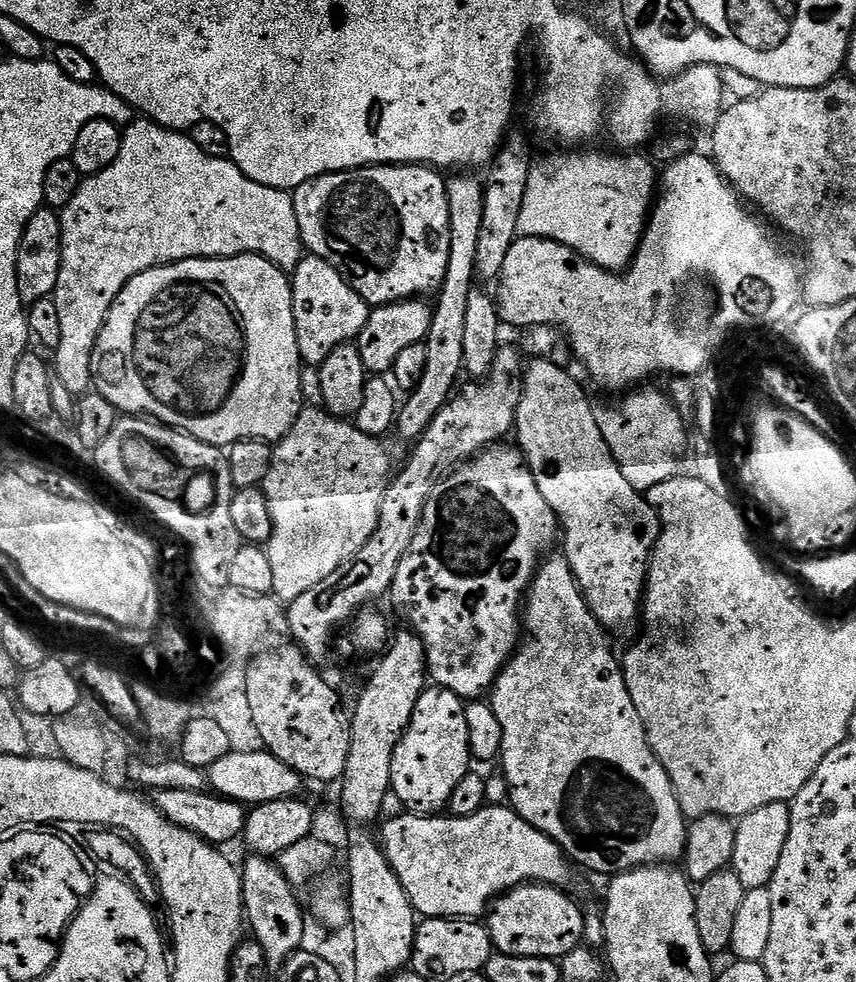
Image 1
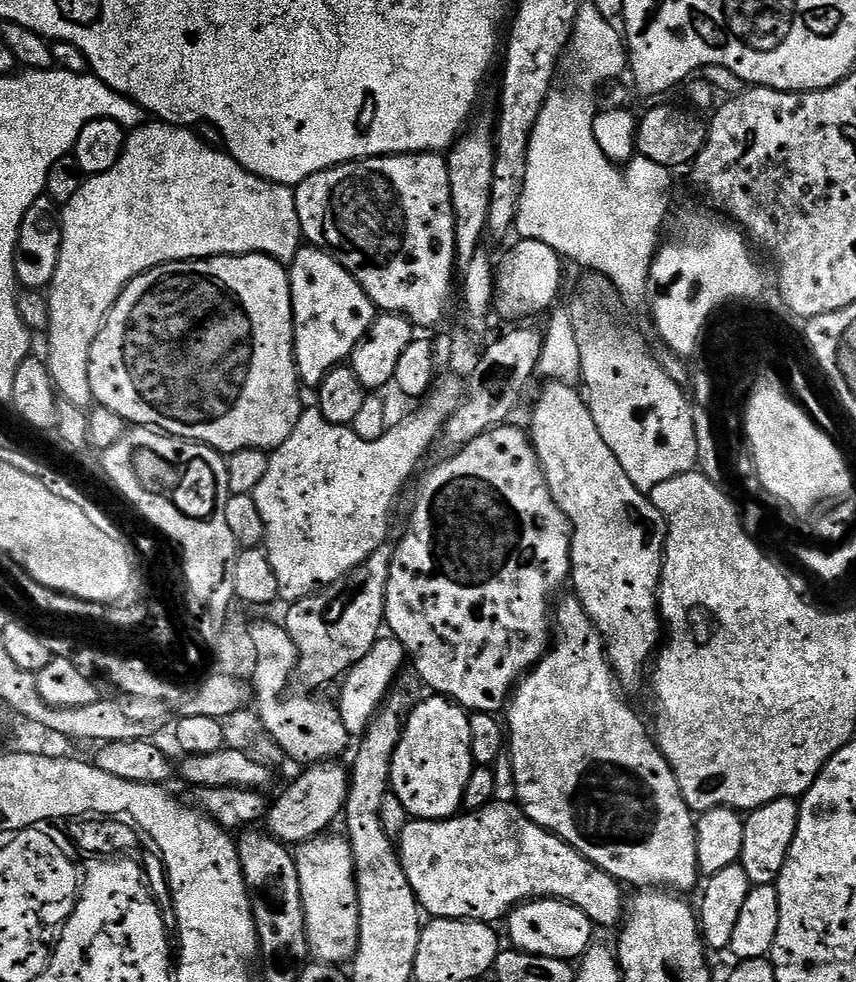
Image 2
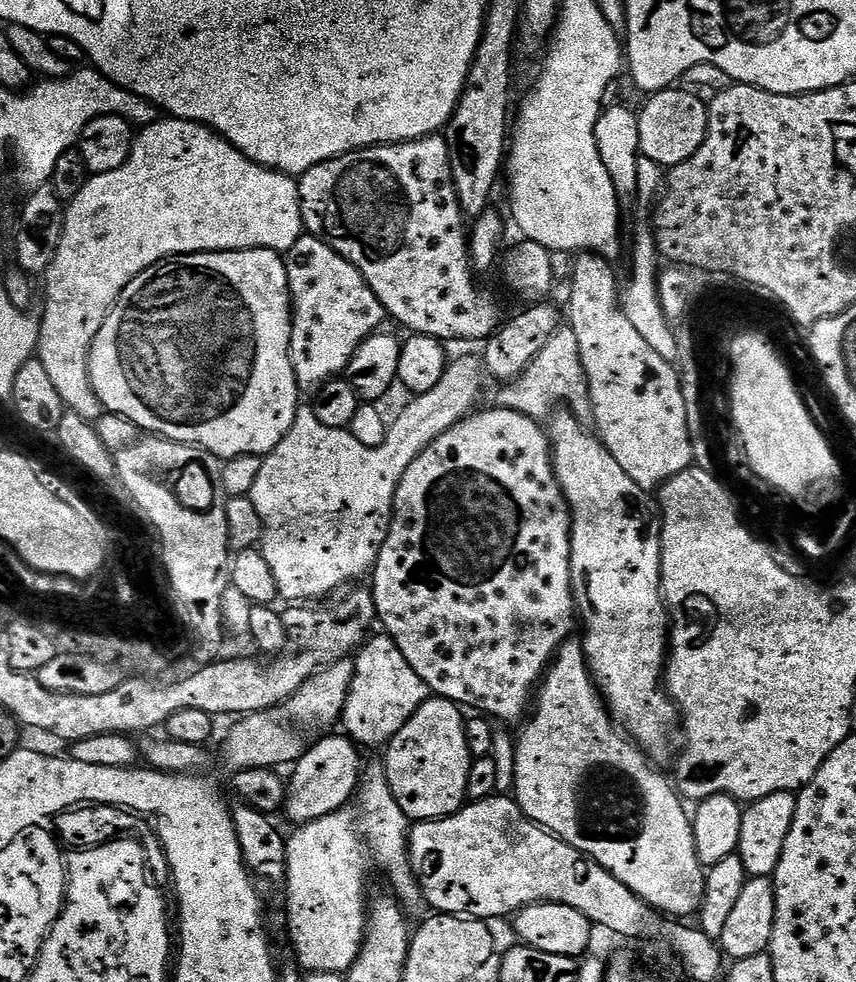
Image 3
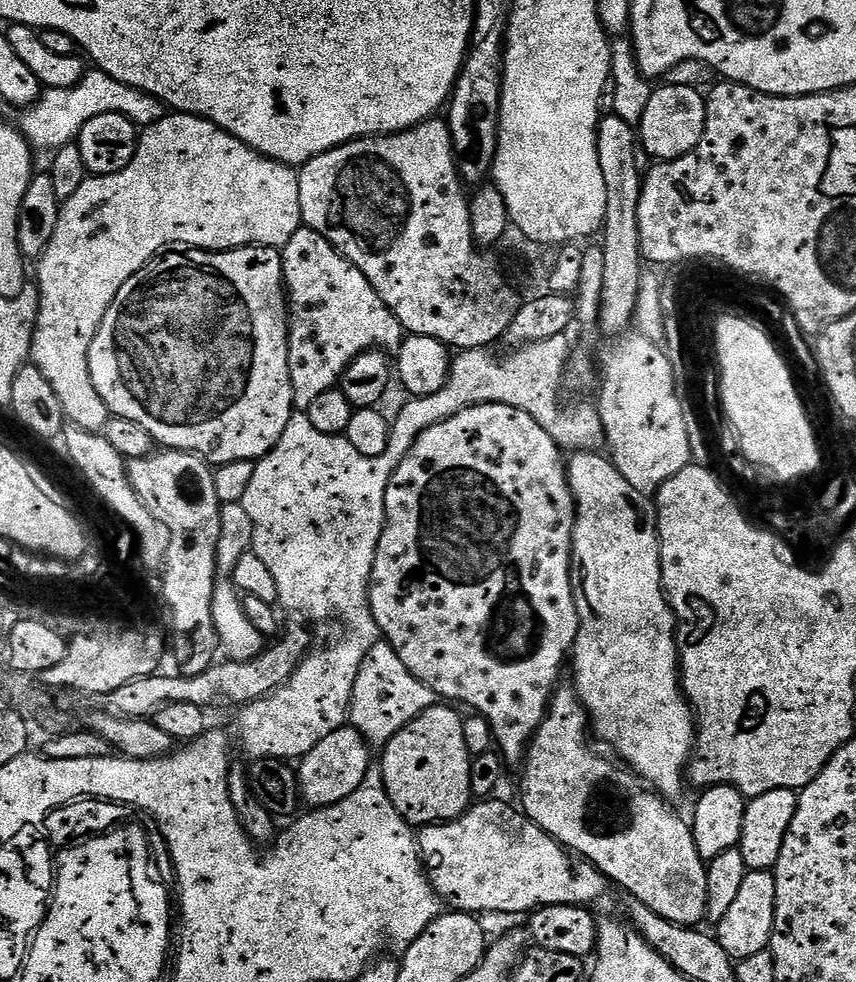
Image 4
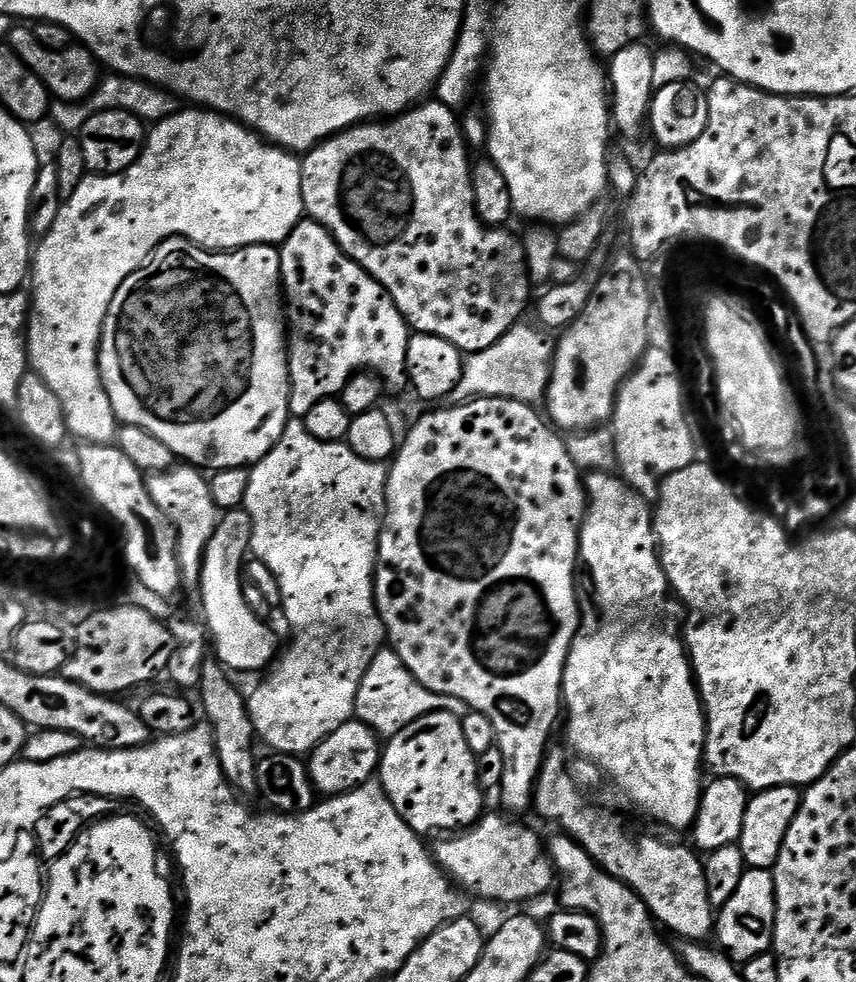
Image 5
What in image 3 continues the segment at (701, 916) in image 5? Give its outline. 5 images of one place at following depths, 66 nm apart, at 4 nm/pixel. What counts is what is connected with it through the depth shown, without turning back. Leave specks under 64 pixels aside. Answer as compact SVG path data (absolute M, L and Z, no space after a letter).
M572 638L561 644L559 652L556 653L539 685L534 696L534 711L530 719L523 725L520 737L516 740L516 792L514 799L535 824L545 828L548 832L554 833L560 840L566 841L570 846L593 860L596 864L601 864L622 886L626 886L636 895L639 900L644 900L651 908L669 918L692 918L699 913L704 897L704 877L706 875L705 865L700 863L696 853L696 843L694 842L694 830L692 829L692 816L684 807L685 801L679 791L674 787L673 781L668 780L655 768L653 761L642 751L639 744L633 742L614 723L607 704L604 703L603 696L600 695L599 688L596 687L595 680L592 679L591 672L588 671L588 660L584 656L584 645L579 639Z

